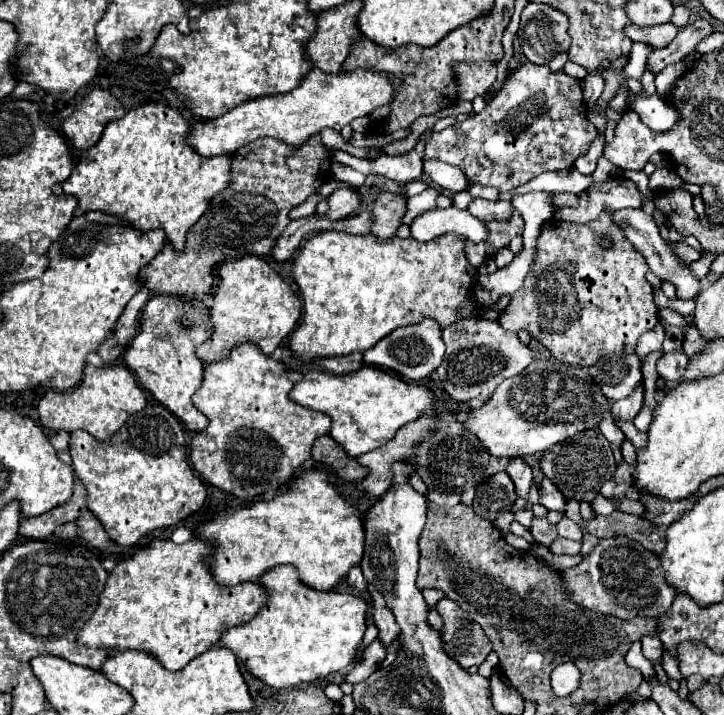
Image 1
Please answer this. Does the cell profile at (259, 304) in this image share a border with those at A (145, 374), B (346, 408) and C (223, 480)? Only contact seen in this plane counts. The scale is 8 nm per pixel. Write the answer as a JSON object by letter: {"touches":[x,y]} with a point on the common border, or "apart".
{"A":{"touches":[206,339]},"B":"apart","C":{"touches":[238,346]}}

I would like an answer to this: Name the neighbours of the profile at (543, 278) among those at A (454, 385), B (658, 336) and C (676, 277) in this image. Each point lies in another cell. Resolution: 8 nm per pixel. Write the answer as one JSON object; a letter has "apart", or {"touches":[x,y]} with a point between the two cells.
{"A":{"touches":[505,328]},"B":{"touches":[642,335]},"C":{"touches":[628,241]}}

